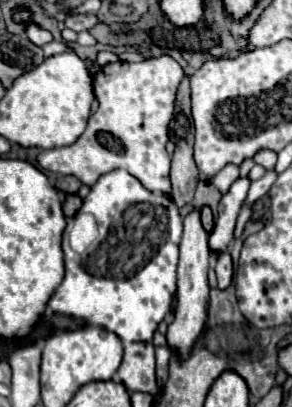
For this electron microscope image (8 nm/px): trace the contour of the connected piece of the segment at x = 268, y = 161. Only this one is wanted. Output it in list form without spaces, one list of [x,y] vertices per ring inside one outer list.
[[[260,150],[254,156],[254,162],[260,164],[260,166],[264,166],[266,170],[272,170],[274,164],[276,164],[276,152],[272,152],[272,150]]]

